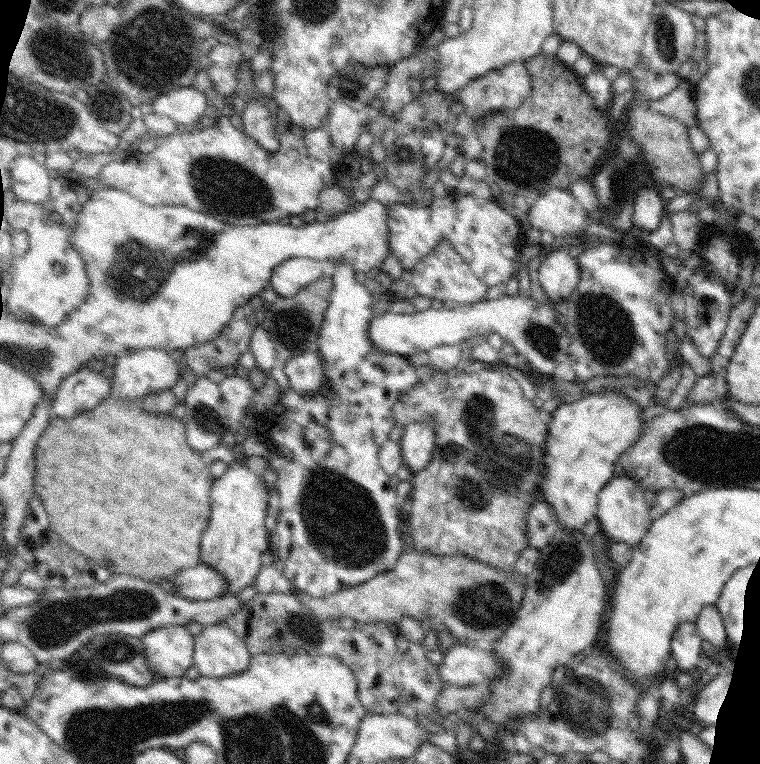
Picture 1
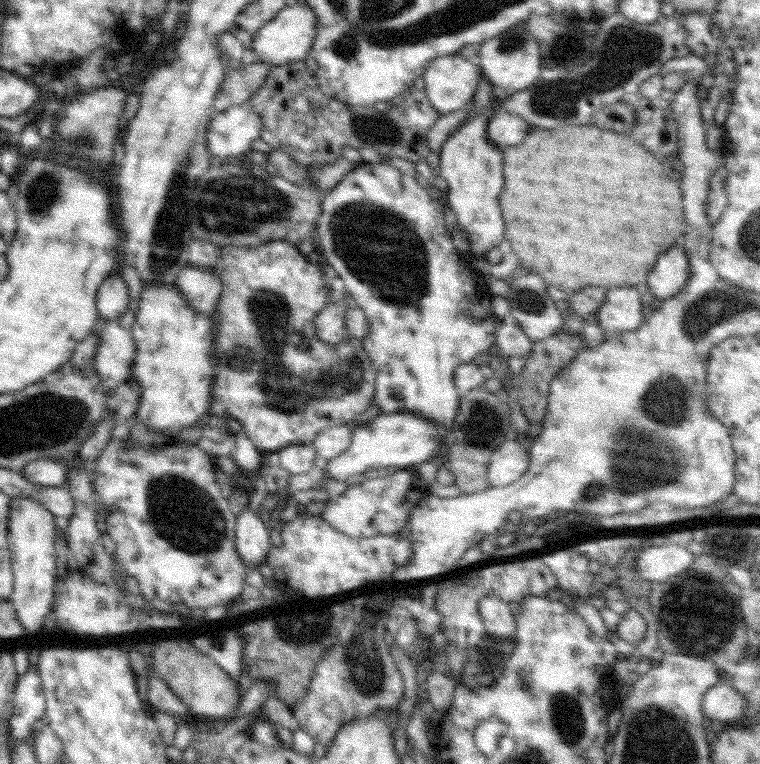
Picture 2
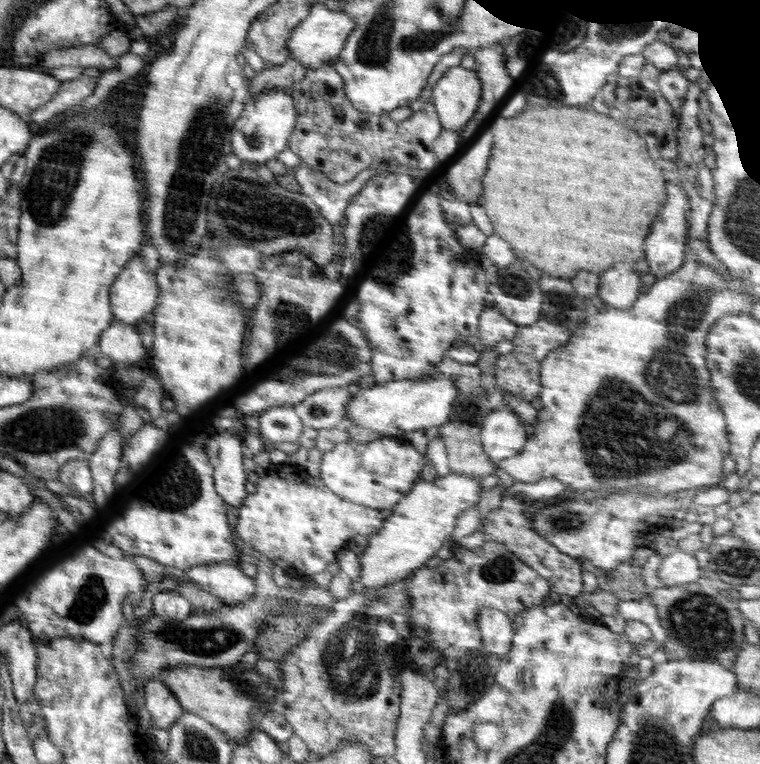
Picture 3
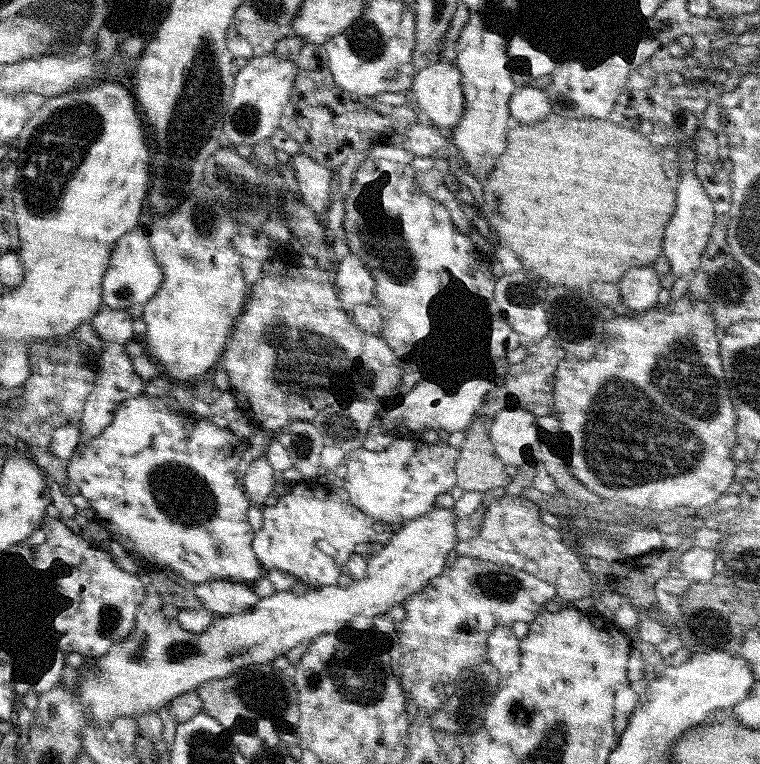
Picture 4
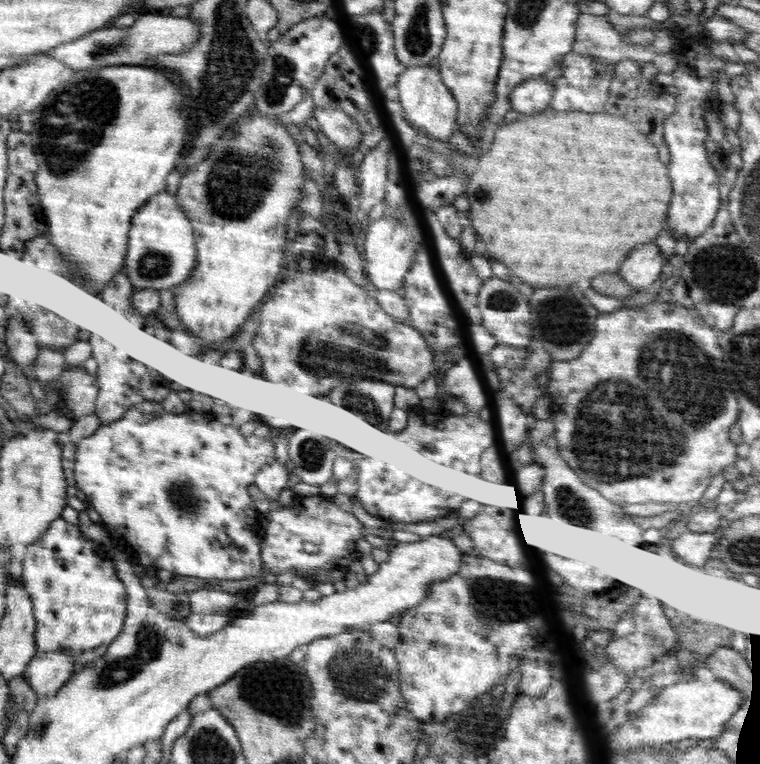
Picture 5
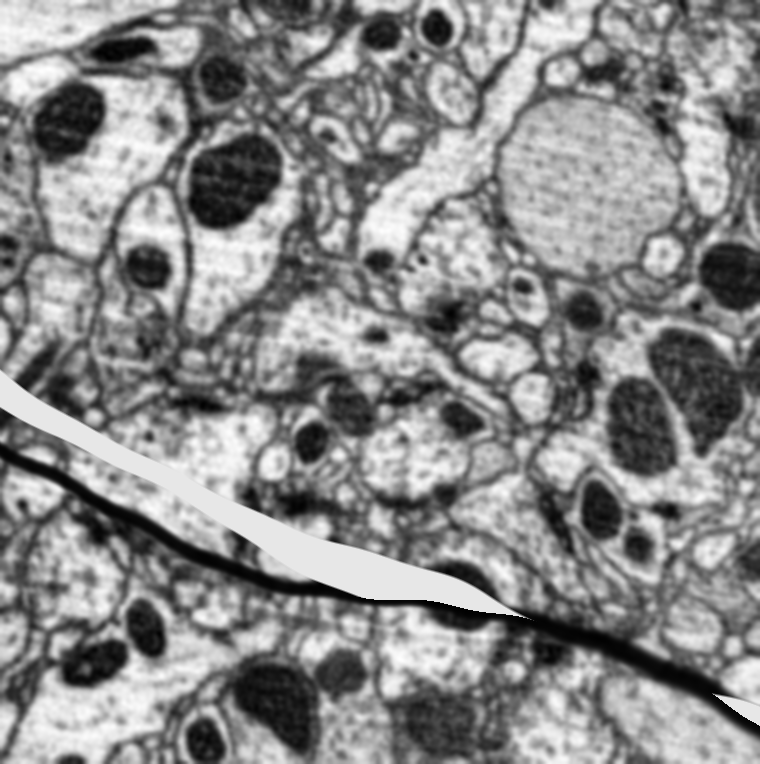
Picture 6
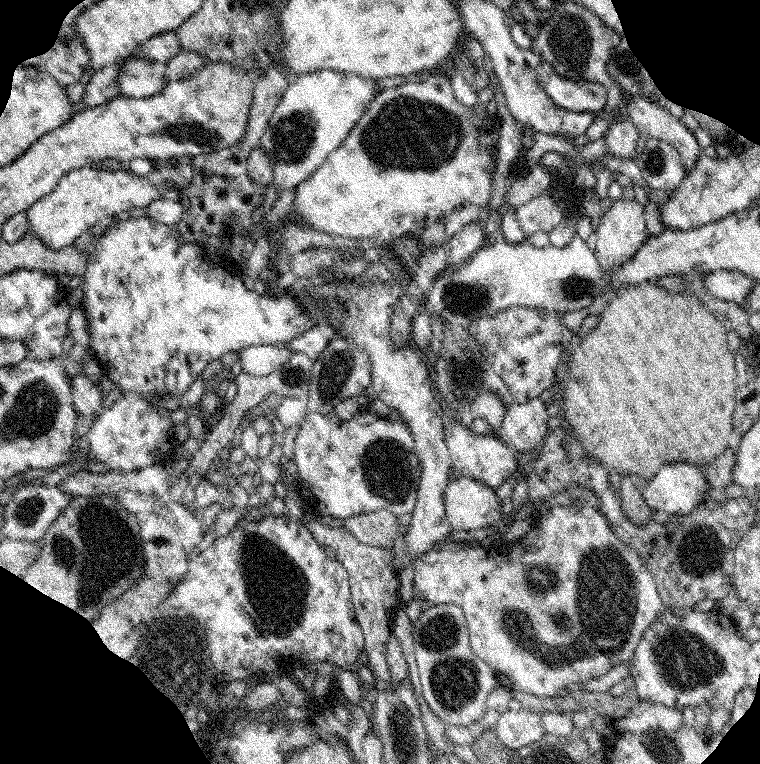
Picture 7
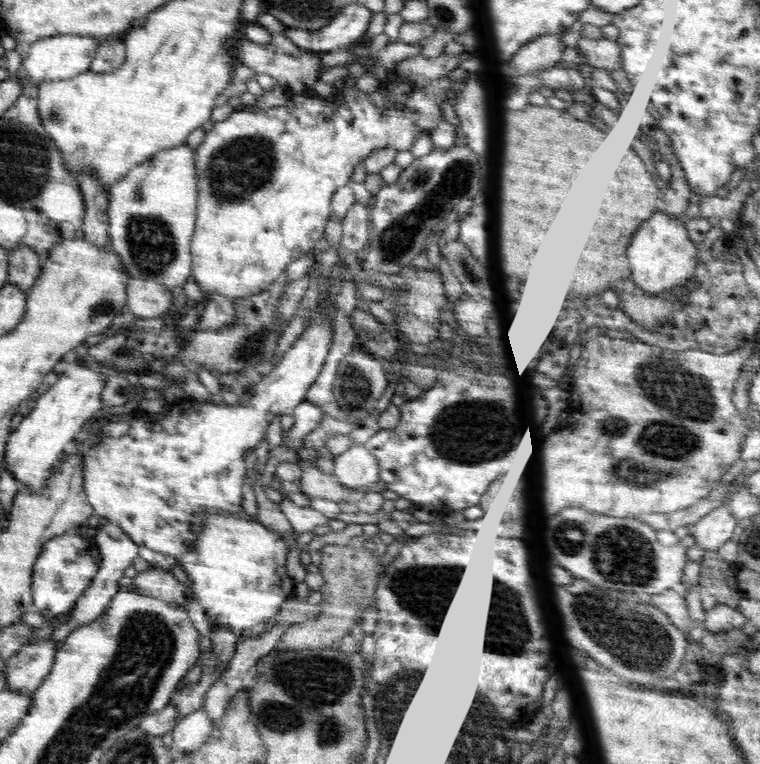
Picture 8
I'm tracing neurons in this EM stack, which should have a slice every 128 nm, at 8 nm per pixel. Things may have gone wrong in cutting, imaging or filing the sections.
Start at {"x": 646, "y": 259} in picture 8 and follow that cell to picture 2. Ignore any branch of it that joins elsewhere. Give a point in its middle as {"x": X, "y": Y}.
{"x": 623, "y": 310}

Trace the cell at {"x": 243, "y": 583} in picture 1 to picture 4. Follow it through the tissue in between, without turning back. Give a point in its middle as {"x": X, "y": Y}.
{"x": 482, "y": 59}

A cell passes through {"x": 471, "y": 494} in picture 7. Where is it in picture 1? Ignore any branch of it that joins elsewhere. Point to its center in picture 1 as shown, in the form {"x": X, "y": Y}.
{"x": 287, "y": 277}

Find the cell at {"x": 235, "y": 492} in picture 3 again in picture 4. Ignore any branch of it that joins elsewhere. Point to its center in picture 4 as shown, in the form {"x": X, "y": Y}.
{"x": 259, "y": 480}

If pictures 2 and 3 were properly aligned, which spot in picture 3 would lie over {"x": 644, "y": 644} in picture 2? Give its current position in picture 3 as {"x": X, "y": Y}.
{"x": 641, "y": 652}

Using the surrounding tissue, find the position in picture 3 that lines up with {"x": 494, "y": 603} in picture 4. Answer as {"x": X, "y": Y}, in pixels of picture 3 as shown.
{"x": 487, "y": 596}

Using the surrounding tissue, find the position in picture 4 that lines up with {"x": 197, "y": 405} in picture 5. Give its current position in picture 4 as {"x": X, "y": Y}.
{"x": 191, "y": 398}

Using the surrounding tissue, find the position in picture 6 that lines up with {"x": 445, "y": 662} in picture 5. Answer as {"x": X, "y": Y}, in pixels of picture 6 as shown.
{"x": 428, "y": 652}

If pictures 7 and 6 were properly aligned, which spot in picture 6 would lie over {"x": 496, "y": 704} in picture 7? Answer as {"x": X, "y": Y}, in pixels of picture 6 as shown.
{"x": 687, "y": 538}

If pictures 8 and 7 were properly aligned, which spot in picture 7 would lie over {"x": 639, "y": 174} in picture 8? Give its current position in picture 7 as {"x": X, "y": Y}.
{"x": 727, "y": 413}

